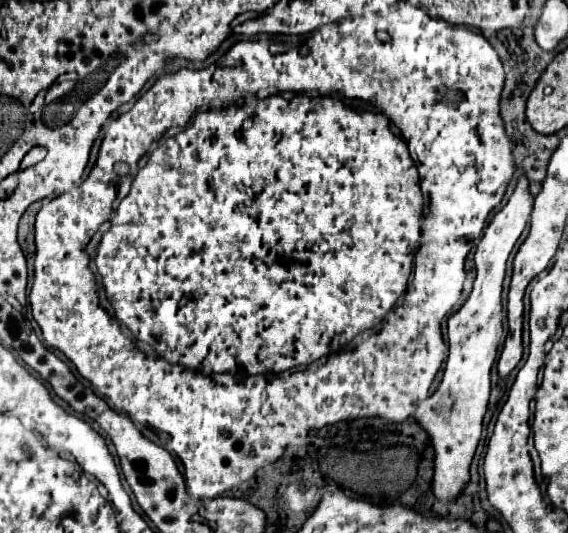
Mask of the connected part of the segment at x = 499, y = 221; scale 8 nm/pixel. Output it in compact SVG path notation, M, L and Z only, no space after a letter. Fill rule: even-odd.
M519 177L519 183L507 203L495 211L491 223L487 225L483 239L475 251L477 279L469 299L463 307L449 317L449 357L443 373L443 381L437 391L425 399L417 411L415 419L427 433L433 445L433 479L431 491L437 501L455 501L469 481L469 467L475 449L481 439L481 423L487 411L491 379L489 371L497 355L497 345L503 333L503 307L501 307L501 285L505 277L507 257L523 233L533 209L533 197L529 195L527 177Z

